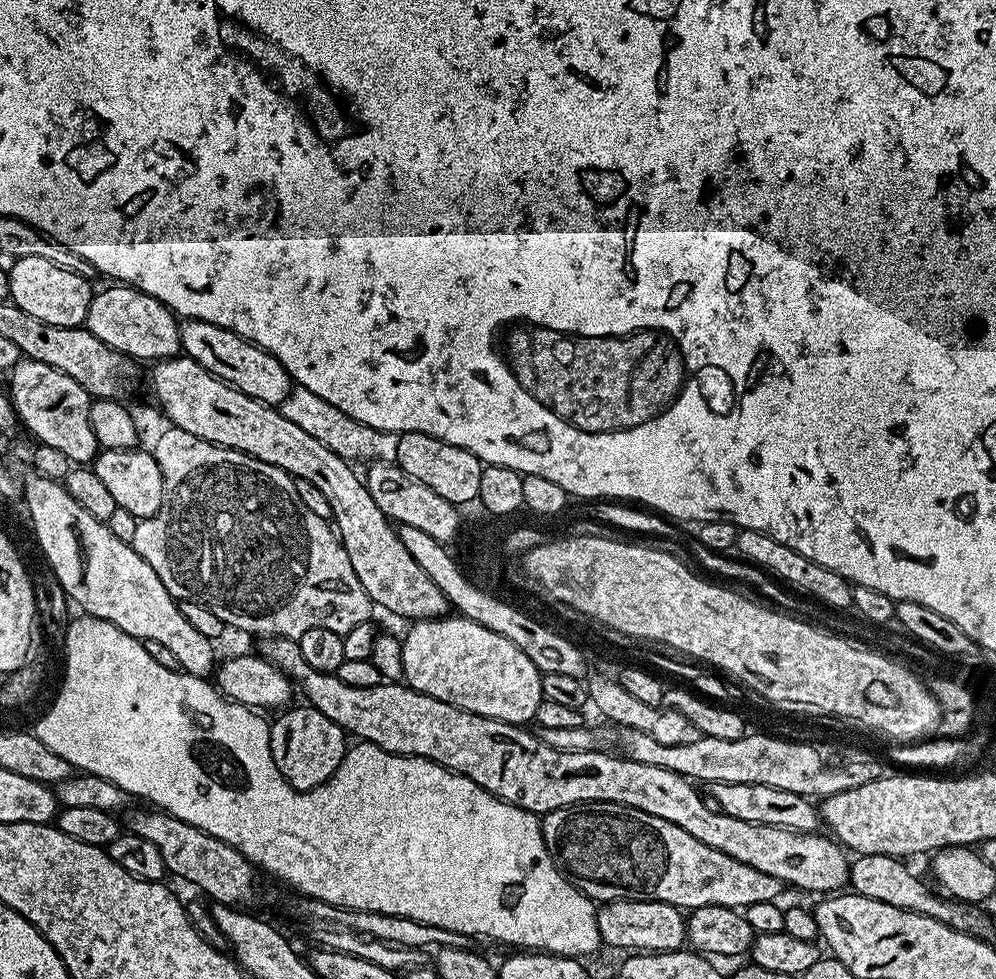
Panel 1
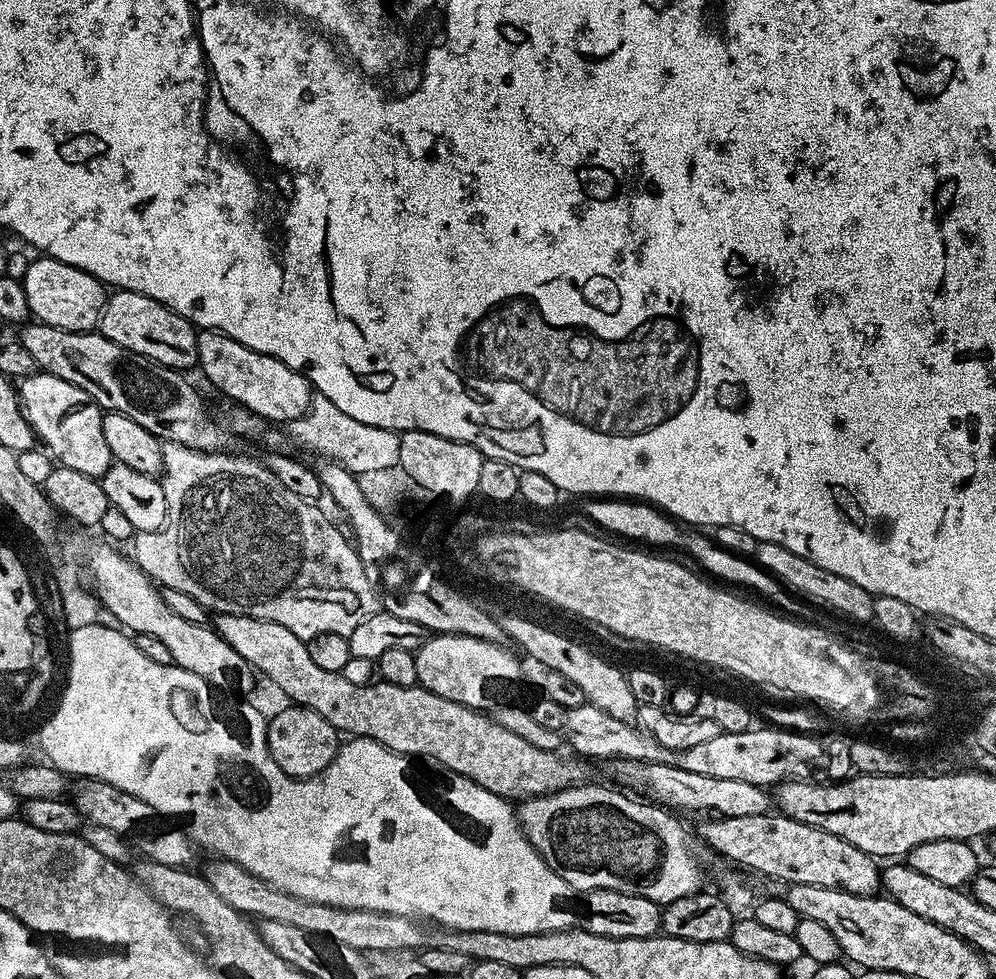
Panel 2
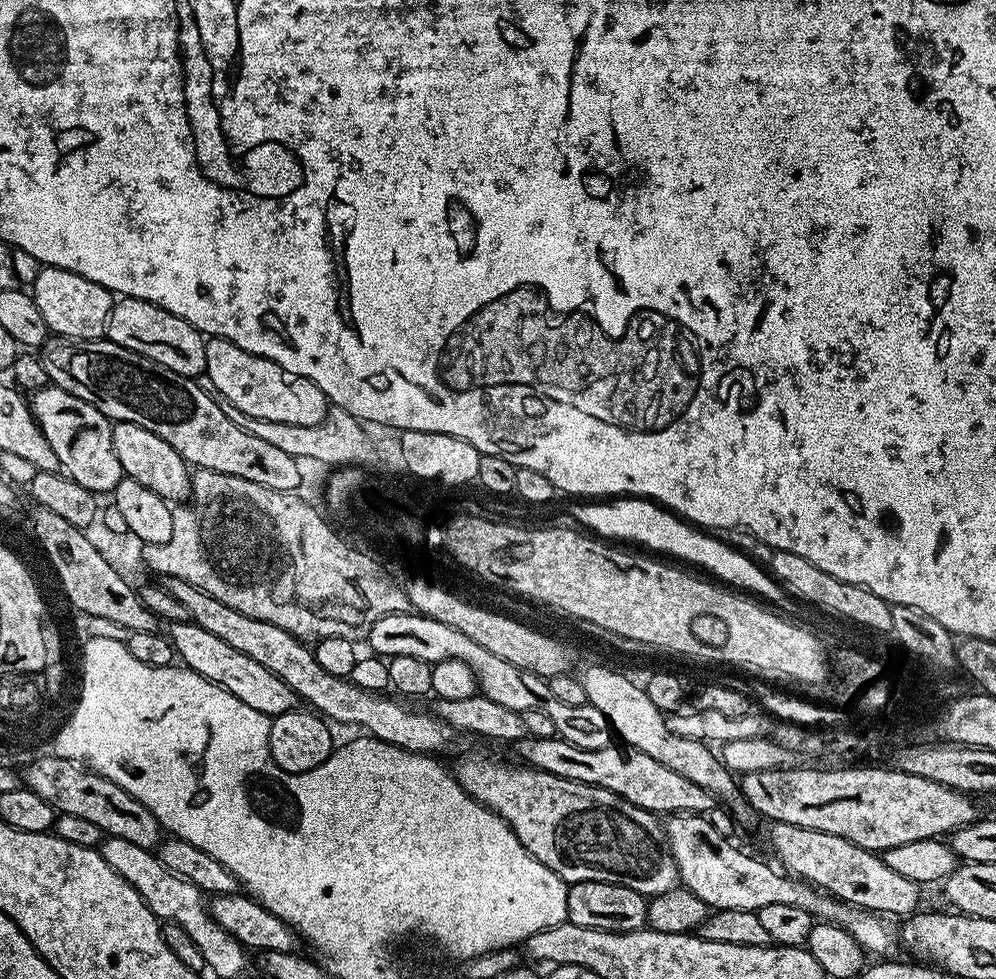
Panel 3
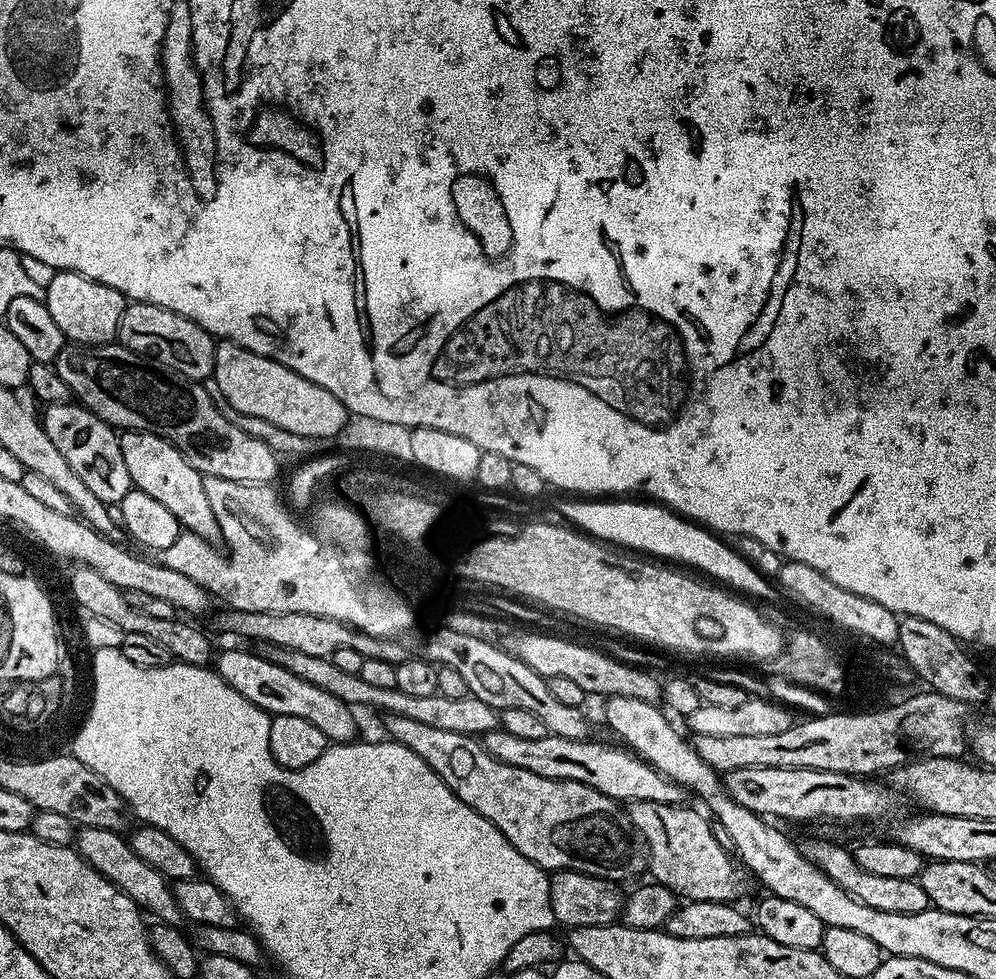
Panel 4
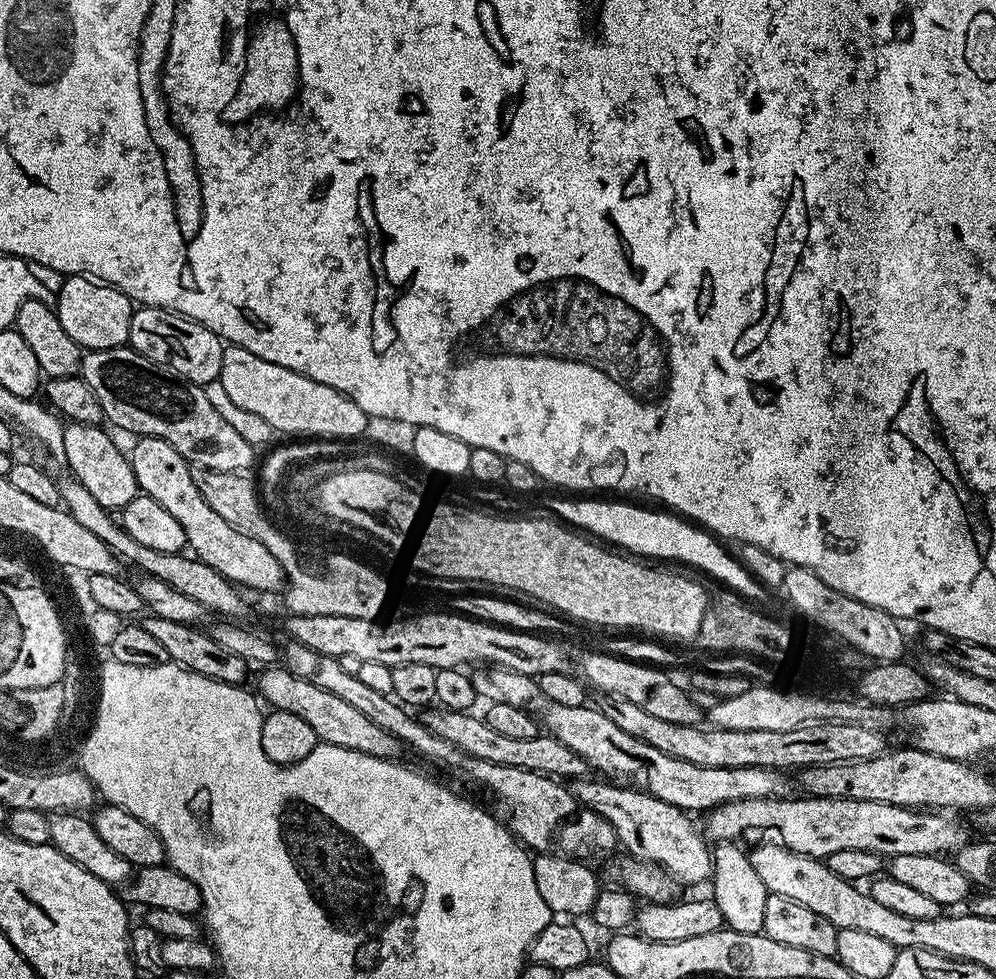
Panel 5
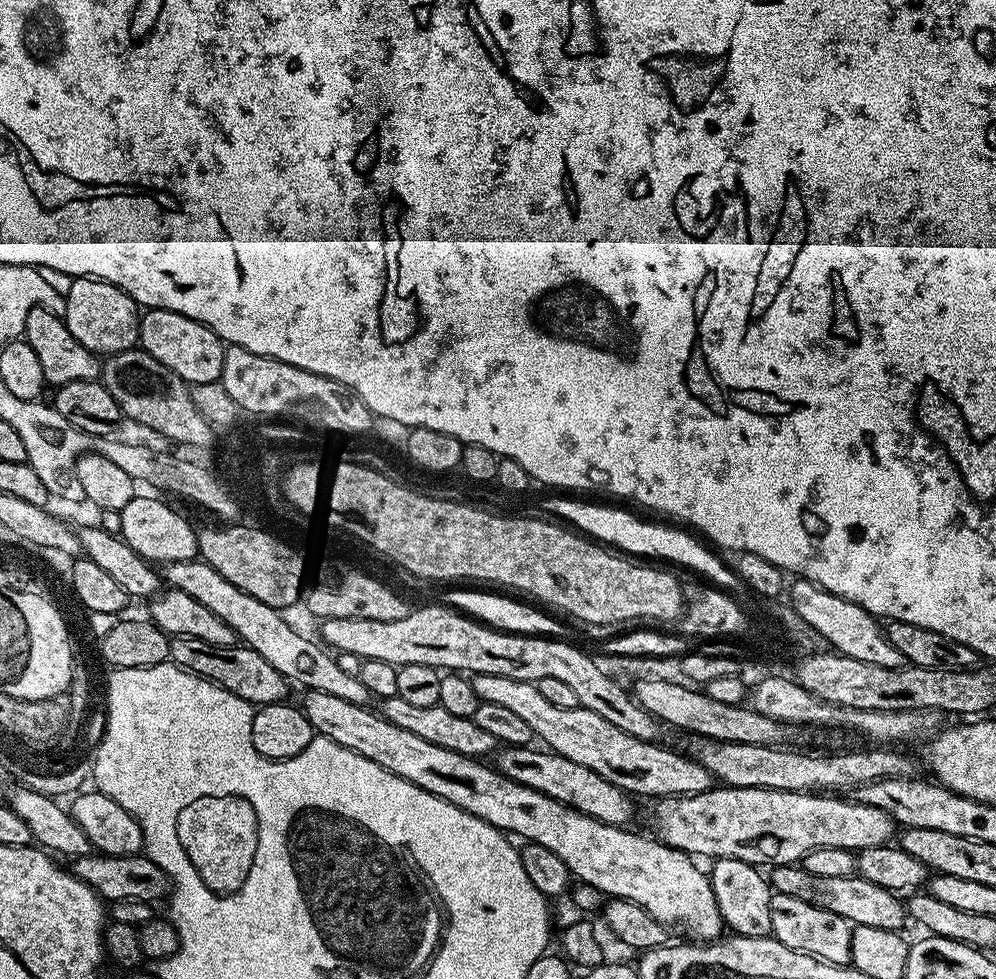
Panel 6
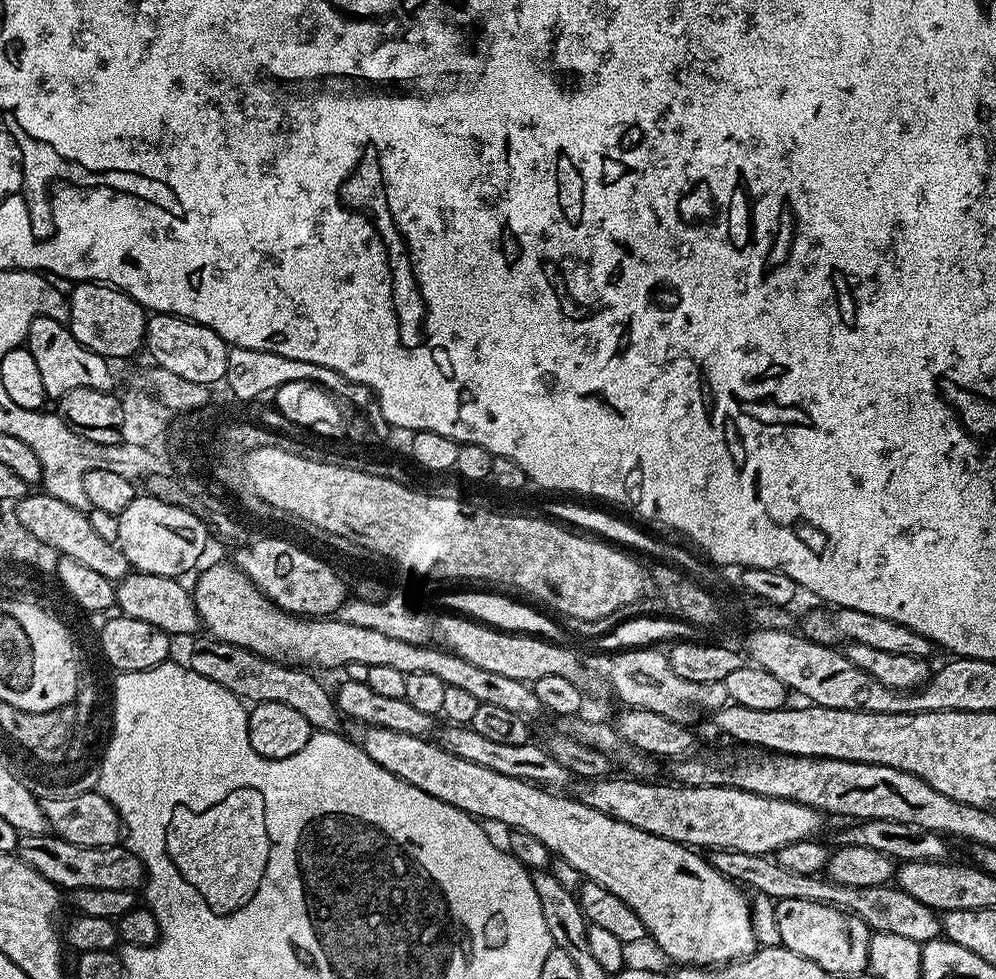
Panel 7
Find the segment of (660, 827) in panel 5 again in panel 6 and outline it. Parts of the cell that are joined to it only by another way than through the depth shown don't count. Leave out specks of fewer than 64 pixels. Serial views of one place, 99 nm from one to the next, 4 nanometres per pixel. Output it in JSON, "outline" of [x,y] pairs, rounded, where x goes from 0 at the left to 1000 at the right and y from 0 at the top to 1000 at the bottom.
{"outline":[[[506,762],[497,769],[496,783],[509,797],[540,807],[592,836],[609,842],[634,843],[636,814],[616,803],[616,799],[608,799],[604,791],[596,791],[592,782],[572,778],[572,774],[564,774],[564,770],[542,762]]]}

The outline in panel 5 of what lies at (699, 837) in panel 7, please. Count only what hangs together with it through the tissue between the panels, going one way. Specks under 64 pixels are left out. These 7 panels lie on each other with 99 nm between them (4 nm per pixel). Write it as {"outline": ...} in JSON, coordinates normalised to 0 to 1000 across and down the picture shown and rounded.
{"outline":[[[811,813],[807,817],[788,815],[786,817],[742,817],[716,825],[710,830],[708,842],[705,842],[710,857],[715,860],[733,858],[738,860],[747,857],[751,864],[760,862],[780,862],[792,866],[795,870],[816,874],[827,878],[841,868],[873,868],[886,876],[895,876],[902,872],[934,872],[948,874],[959,872],[974,857],[974,851],[964,842],[951,838],[951,832],[940,827],[921,827],[907,825],[890,819],[861,819],[849,815],[821,815]]]}

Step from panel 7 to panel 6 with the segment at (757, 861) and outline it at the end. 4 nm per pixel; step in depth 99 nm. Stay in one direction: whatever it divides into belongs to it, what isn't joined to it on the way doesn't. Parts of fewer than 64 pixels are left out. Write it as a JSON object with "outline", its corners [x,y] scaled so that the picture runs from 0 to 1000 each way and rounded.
{"outline":[[[785,883],[774,888],[773,903],[779,911],[793,913],[794,915],[805,914],[808,919],[812,919],[817,925],[833,930],[845,938],[852,940],[856,946],[864,944],[865,946],[882,946],[882,950],[901,951],[900,939],[906,936],[906,932],[900,928],[901,912],[887,907],[878,905],[869,897],[861,893],[850,895],[849,897],[815,897],[810,901],[807,908],[803,908],[803,895],[805,891],[802,886],[794,883]]]}

